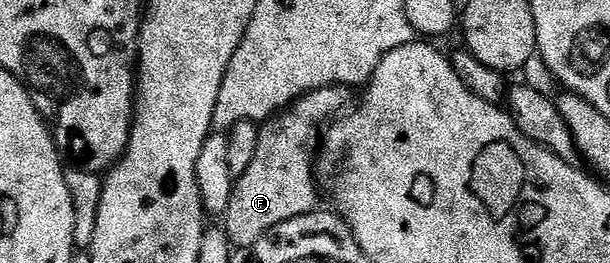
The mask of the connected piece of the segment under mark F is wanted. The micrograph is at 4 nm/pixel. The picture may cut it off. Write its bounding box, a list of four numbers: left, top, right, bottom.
[224,85,350,247]

